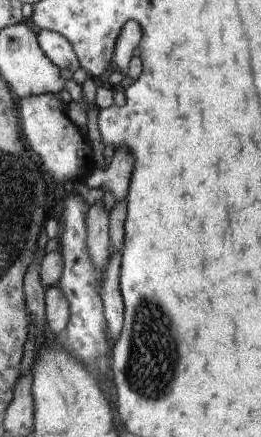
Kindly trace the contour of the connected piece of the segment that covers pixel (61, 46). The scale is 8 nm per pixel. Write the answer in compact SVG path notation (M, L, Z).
M40 29L37 30L37 38L44 55L50 58L55 66L72 71L80 67L78 56L65 36L55 31Z

